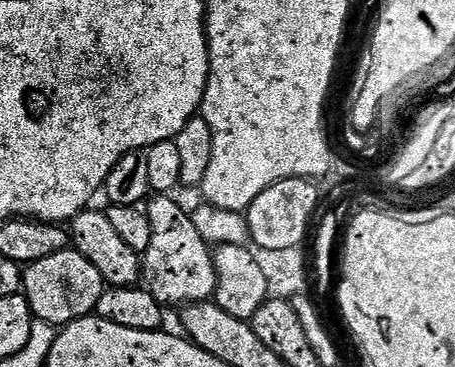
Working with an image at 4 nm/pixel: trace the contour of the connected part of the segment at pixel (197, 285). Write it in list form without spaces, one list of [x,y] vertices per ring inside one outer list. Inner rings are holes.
[[[155,196],[146,207],[149,224],[153,228],[153,240],[149,240],[145,255],[145,282],[151,295],[163,307],[182,308],[188,302],[214,299],[217,272],[212,247],[197,232],[192,215],[187,210],[183,211],[173,199],[171,196]]]

